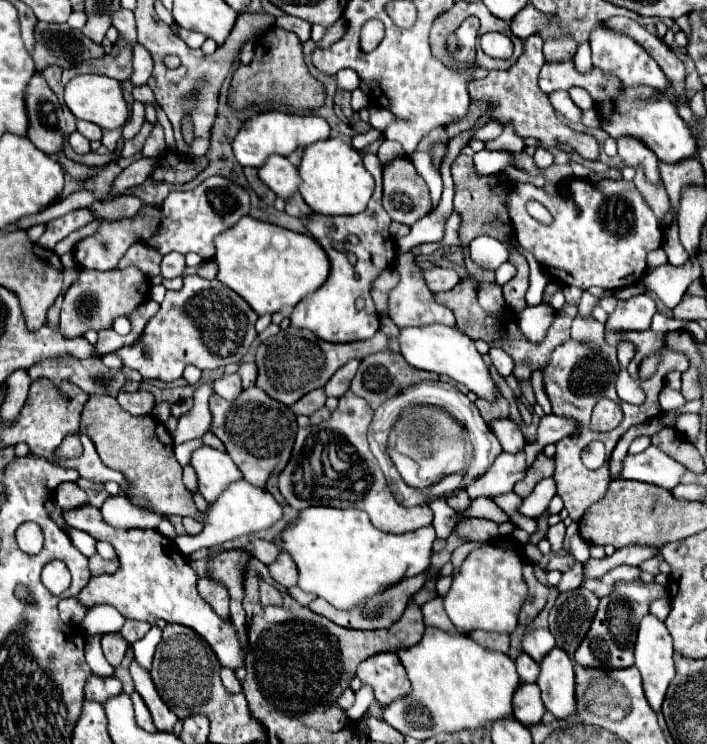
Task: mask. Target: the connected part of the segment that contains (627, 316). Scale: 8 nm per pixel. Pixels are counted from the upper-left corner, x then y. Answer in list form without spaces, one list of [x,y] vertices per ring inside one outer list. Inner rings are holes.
[[[648,295],[618,301],[616,311],[606,321],[606,331],[644,331],[650,327],[654,311],[654,299]]]

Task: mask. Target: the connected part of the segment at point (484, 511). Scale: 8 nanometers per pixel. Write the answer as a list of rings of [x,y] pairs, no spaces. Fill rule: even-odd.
[[[478,497],[472,500],[468,511],[465,511],[463,515],[466,517],[482,517],[490,519],[498,524],[511,521],[494,501],[486,497]]]

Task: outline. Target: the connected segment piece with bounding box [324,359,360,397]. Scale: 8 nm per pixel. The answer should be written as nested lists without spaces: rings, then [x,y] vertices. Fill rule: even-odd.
[[[352,359],[352,361],[348,361],[344,367],[340,367],[340,369],[332,375],[332,379],[326,383],[326,387],[324,387],[326,395],[328,395],[328,397],[342,397],[342,395],[350,389],[350,383],[352,383],[352,379],[354,379],[354,375],[356,375],[358,365],[360,365],[360,361],[358,361],[358,359]]]

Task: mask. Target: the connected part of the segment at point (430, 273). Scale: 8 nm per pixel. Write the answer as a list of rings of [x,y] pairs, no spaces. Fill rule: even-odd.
[[[434,267],[424,271],[424,279],[430,291],[448,291],[460,281],[460,275],[452,267]]]

